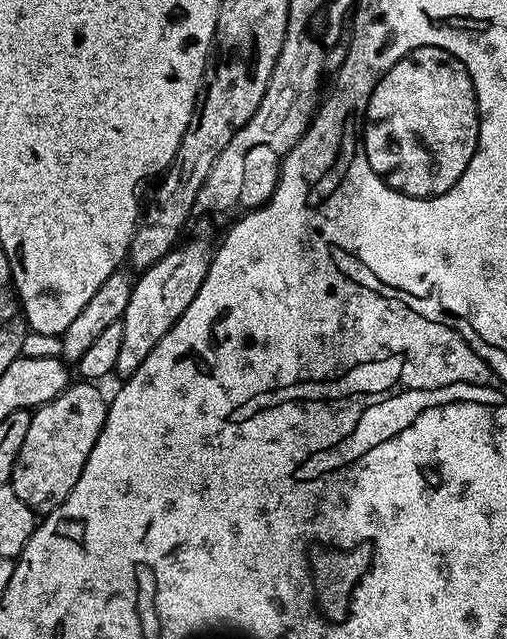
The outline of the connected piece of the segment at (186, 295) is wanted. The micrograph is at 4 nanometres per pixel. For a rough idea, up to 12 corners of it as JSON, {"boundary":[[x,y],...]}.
{"boundary":[[178,243],[133,280],[116,375],[191,306],[214,249]]}

